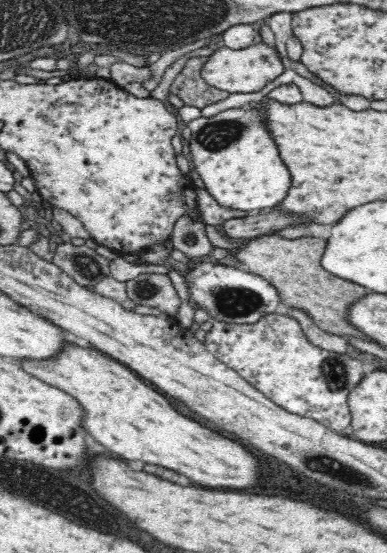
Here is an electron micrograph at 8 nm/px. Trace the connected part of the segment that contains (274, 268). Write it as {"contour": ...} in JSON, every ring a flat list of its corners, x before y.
{"contour":[[275,233,275,234,265,235,265,236,259,236,258,238,251,238,249,239,245,247,241,249,237,248,236,250,234,249,231,251,231,254,235,257,235,259,237,259,237,261,239,261,239,263,241,263,241,265,246,265,247,269,249,269,247,271,260,275,261,277,264,277,269,283,271,283,271,285,275,286,275,289,277,290,277,294,279,294,279,298,281,298,281,302,283,304,287,305,287,307,290,307,293,309,299,309,303,312,307,312,307,314,311,316,311,320,313,320,313,322,315,322,315,324,317,324,317,326,319,326,323,331,326,331,328,334,335,334,338,336,341,335,341,333,343,333,344,336,355,335,355,337,361,337,369,341,369,339,366,339,366,337,363,337,363,335,361,335,361,333,359,333,359,331,357,331,357,329,355,329,353,325,349,325,349,322,347,322,347,309,349,309,349,305,351,305,351,303,355,303,355,301,357,301,359,297,363,297,363,295,367,295,367,293,371,293,371,291,367,291,367,289,361,289,359,285,353,285,353,283,347,283,347,281,343,281,343,279,339,279,339,277,335,277,332,273,329,273,327,270,321,267,321,264,319,264,319,259,321,259,321,255,323,255,323,251,325,251,325,245,327,245,327,242,325,241,326,241,326,238,322,239,314,236,288,239]]}

